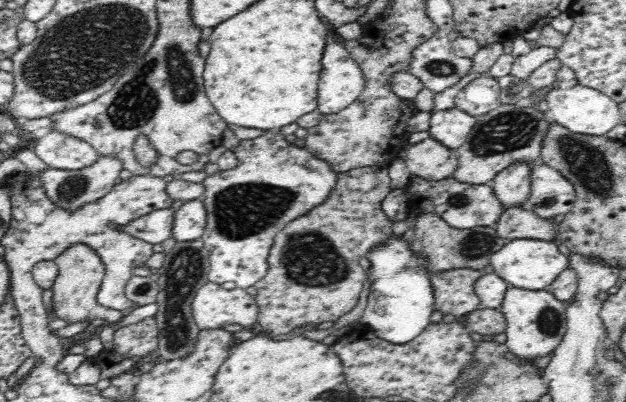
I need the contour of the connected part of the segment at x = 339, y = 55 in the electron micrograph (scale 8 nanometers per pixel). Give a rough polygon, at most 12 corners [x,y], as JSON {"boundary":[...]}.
{"boundary":[[340,43],[322,58],[318,110],[348,108],[365,86],[364,71]]}

